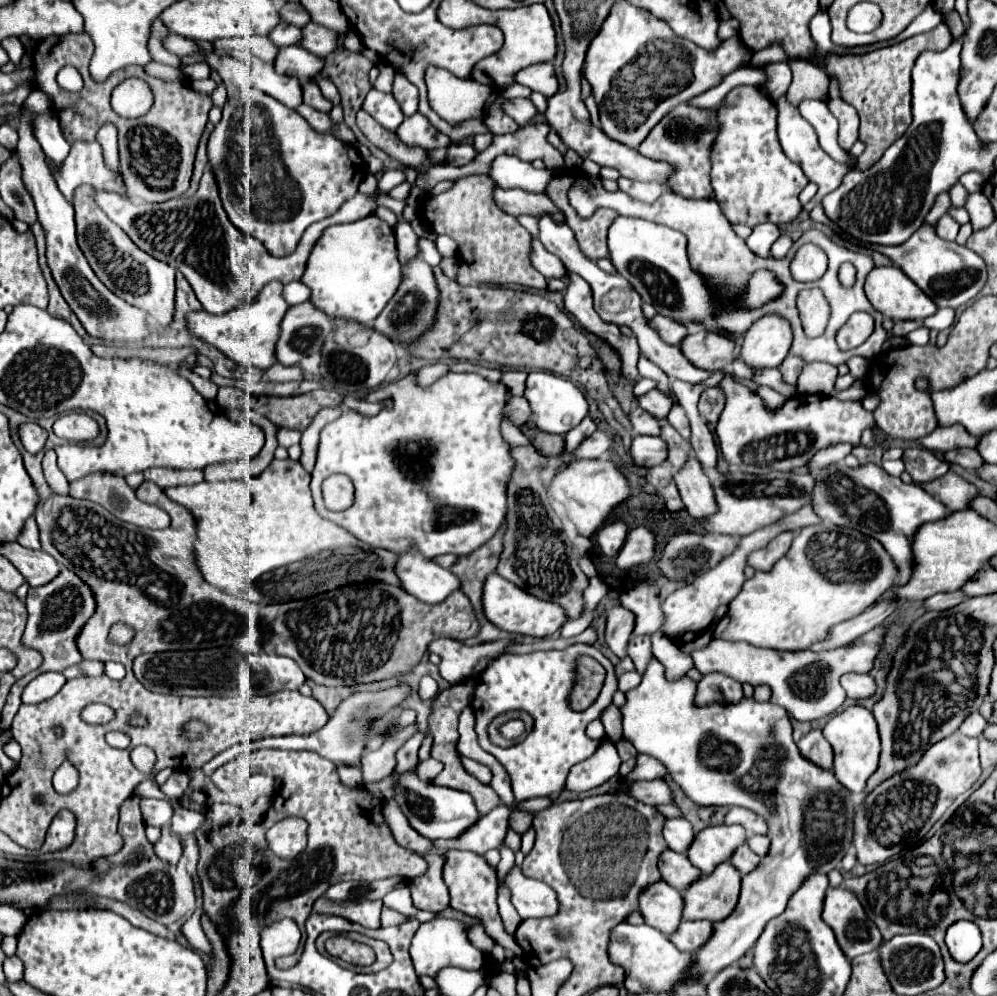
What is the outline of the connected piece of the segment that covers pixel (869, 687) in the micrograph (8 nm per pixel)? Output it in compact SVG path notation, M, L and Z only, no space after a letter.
M849 672L845 676L841 676L841 686L845 688L847 696L857 700L857 698L867 698L875 692L875 682L869 674L855 674Z

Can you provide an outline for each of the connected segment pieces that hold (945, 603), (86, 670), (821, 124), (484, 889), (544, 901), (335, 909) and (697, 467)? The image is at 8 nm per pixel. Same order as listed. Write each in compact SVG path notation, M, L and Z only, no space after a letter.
M961 592L937 594L937 596L931 596L929 600L925 600L923 608L925 610L949 610L949 608L957 606L961 600L965 600L965 594L961 594Z
M83 660L77 666L65 668L63 676L67 676L67 680L77 678L77 676L101 676L103 674L103 662L95 662L95 660Z
M801 100L799 102L801 116L815 128L819 136L819 144L839 162L849 162L849 154L837 144L837 118L829 112L823 100Z
M447 852L447 860L443 866L443 880L451 894L451 908L461 910L463 914L473 914L473 918L479 918L487 935L491 936L505 949L512 950L516 956L523 954L522 948L515 941L514 936L506 933L499 910L497 910L497 874L495 870L485 862L483 856L477 856L473 852Z
M513 866L505 874L503 886L509 890L511 904L521 918L549 918L559 912L559 900L553 888L545 882L525 878L519 866Z
M319 898L315 904L315 912L321 912L321 914L335 914L335 916L341 916L345 920L351 920L351 922L357 922L365 928L379 928L381 926L381 908L383 908L383 902L381 900L375 900L375 902L357 902L357 904L349 904L349 902L343 902L343 904L331 904L323 898Z
M687 456L685 464L673 472L675 484L679 488L679 494L683 498L683 504L687 512L701 520L707 514L715 512L715 500L713 500L713 490L709 478L703 474L701 462L695 460L695 456Z

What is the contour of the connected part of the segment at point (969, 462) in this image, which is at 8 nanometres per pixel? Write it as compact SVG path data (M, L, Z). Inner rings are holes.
M957 448L957 450L949 450L949 452L945 452L943 454L945 456L945 460L949 462L949 464L959 464L959 466L963 466L963 468L973 468L973 470L977 470L979 466L981 466L981 456L977 454L977 452L973 452L971 448Z

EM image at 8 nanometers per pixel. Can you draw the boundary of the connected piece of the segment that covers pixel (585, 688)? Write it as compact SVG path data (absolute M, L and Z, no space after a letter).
M577 656L575 672L577 678L569 696L569 706L573 710L585 710L599 696L599 690L605 680L605 668L591 656Z

